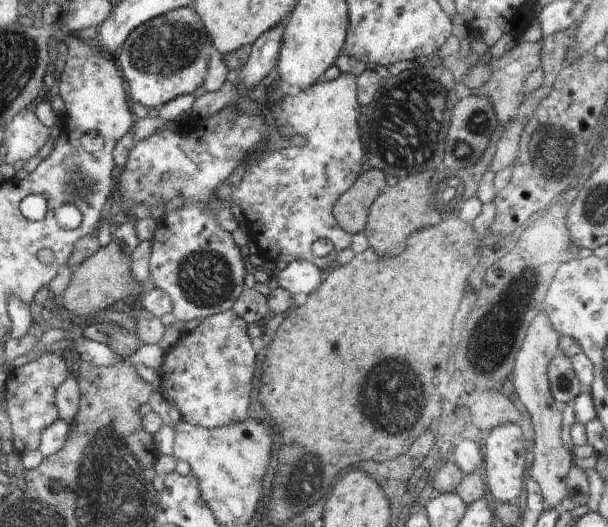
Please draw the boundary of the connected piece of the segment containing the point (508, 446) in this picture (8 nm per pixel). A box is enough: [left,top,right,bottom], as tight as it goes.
[483,422,527,502]

